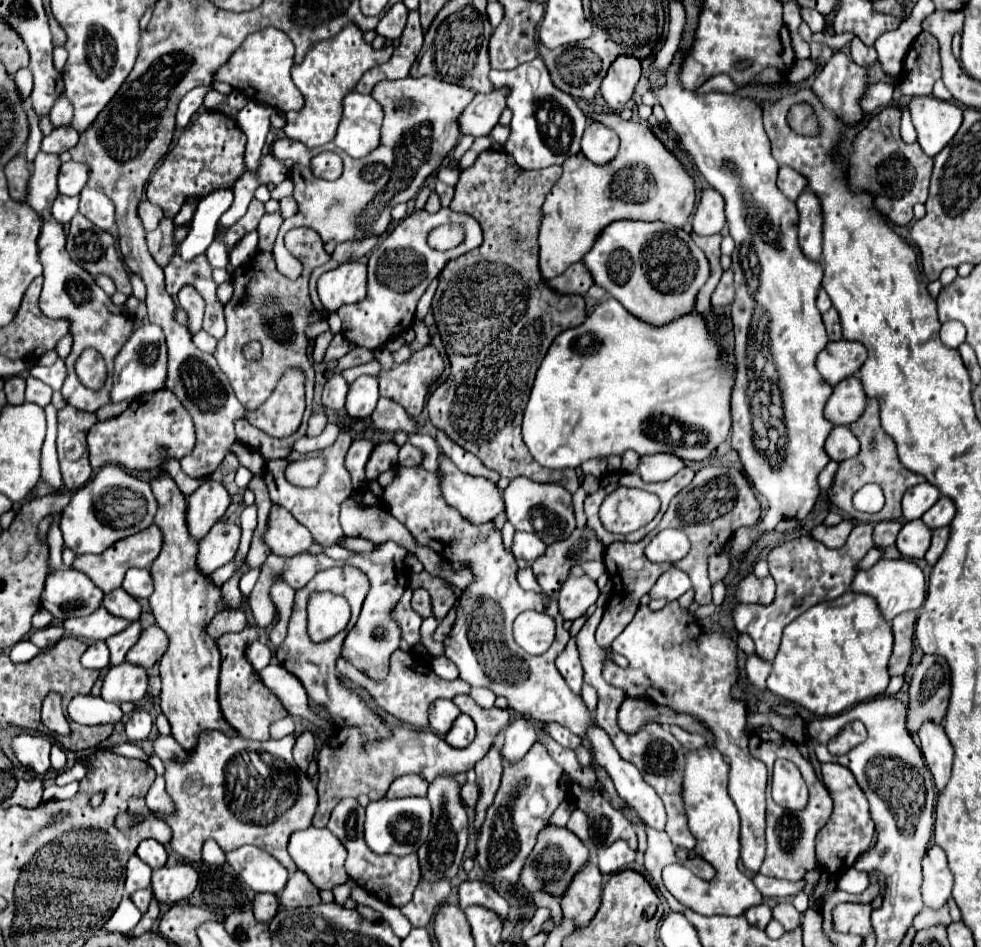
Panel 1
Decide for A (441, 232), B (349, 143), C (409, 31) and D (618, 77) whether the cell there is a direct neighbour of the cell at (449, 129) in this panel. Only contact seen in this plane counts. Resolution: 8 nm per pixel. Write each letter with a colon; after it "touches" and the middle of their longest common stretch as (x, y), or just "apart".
A: apart
B: touches (379, 135)
C: touches (386, 79)
D: apart

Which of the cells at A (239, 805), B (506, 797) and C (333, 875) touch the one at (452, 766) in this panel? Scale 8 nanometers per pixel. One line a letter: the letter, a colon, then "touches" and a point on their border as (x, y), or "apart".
A: touches (318, 802)
B: apart
C: touches (318, 826)

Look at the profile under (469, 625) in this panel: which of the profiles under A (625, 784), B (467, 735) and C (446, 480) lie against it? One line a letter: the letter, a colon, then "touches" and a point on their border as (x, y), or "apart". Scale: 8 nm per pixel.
A: touches (606, 770)
B: apart
C: touches (454, 508)

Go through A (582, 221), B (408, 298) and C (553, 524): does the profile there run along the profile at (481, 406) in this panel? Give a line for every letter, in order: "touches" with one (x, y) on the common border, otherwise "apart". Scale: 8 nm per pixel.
A: touches (541, 223)
B: touches (472, 248)
C: touches (540, 482)

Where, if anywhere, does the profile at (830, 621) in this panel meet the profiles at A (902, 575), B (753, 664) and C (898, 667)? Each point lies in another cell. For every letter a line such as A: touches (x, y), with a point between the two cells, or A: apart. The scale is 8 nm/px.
A: touches (874, 601)
B: touches (768, 674)
C: touches (892, 649)

